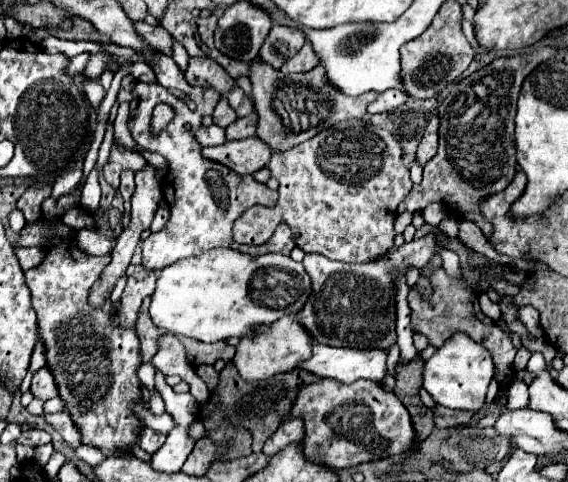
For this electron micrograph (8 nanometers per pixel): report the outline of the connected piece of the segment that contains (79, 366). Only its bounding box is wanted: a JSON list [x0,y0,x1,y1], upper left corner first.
[25,238,143,456]

